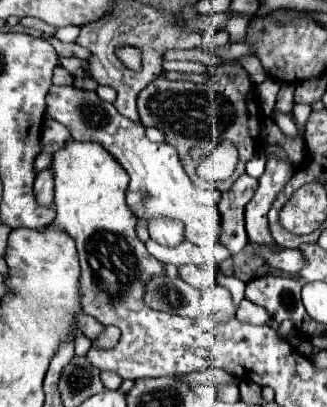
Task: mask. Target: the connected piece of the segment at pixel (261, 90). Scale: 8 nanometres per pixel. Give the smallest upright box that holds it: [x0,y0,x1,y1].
[257,78,281,116]

